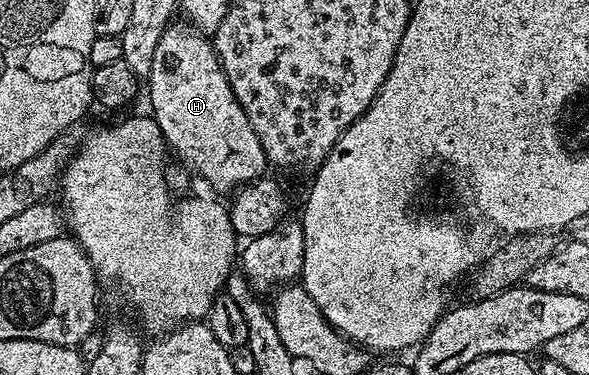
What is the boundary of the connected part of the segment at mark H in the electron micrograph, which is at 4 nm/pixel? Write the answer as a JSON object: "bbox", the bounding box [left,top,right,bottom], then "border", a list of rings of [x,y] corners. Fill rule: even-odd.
{"bbox":[147,24,266,194],"border":[[[170,24],[163,31],[163,39],[159,39],[159,47],[155,47],[155,63],[151,63],[147,78],[149,105],[153,108],[151,116],[165,136],[166,146],[177,152],[178,159],[191,172],[198,173],[211,188],[232,194],[242,185],[266,176],[265,152],[259,143],[259,135],[255,135],[255,127],[251,127],[251,119],[247,119],[239,99],[235,99],[235,91],[231,91],[231,83],[219,63],[212,40],[192,27],[177,24]]]}

